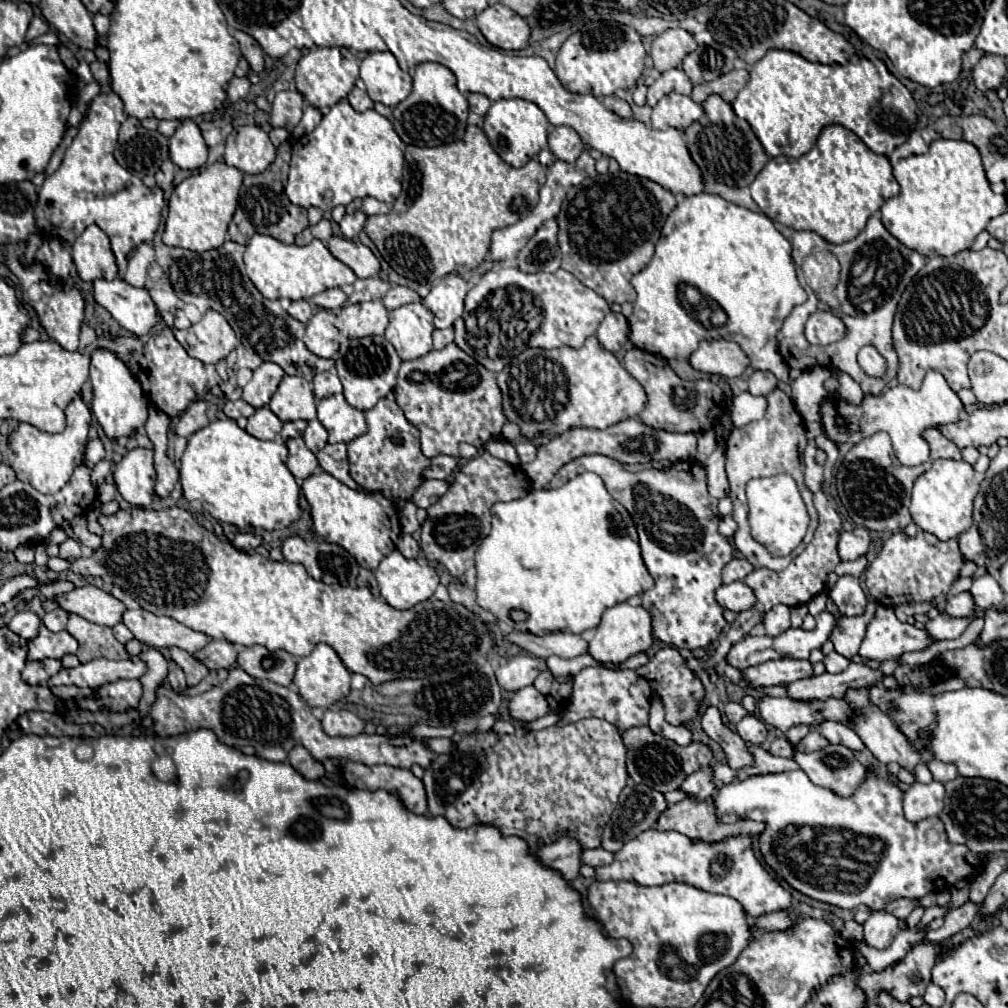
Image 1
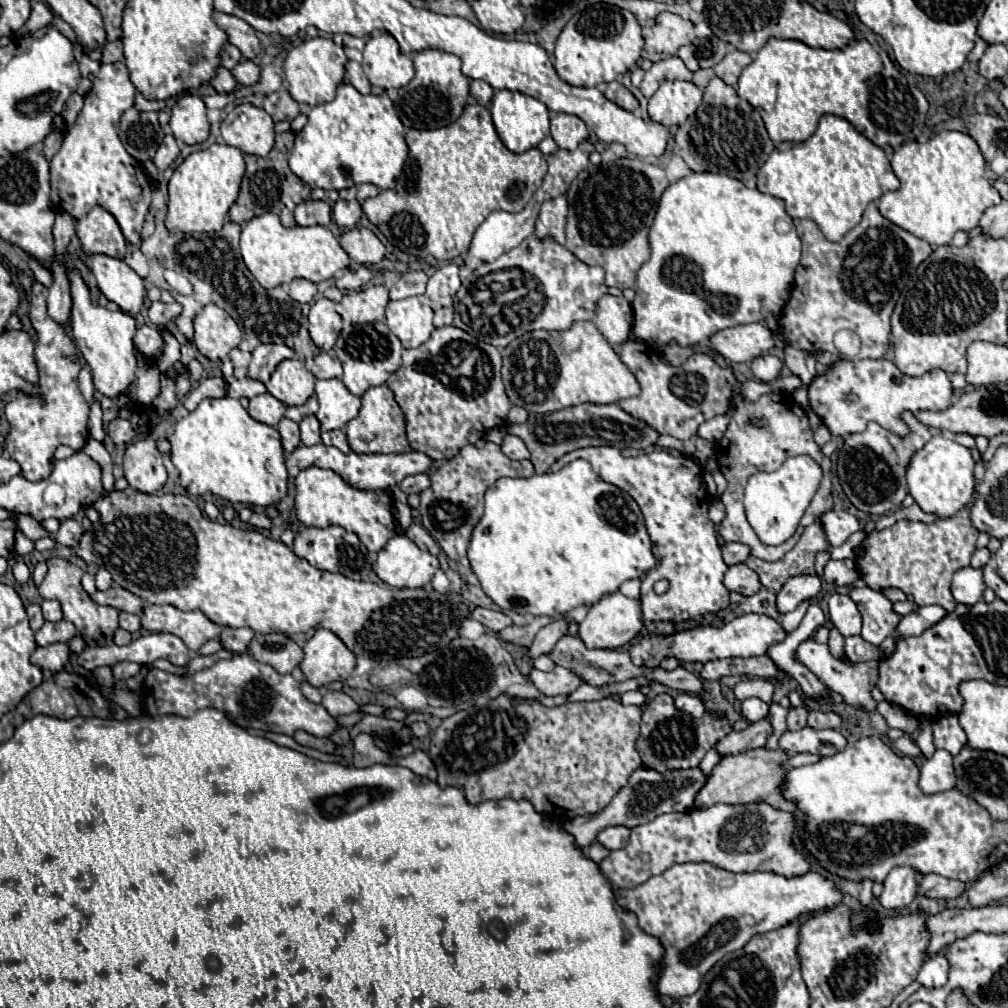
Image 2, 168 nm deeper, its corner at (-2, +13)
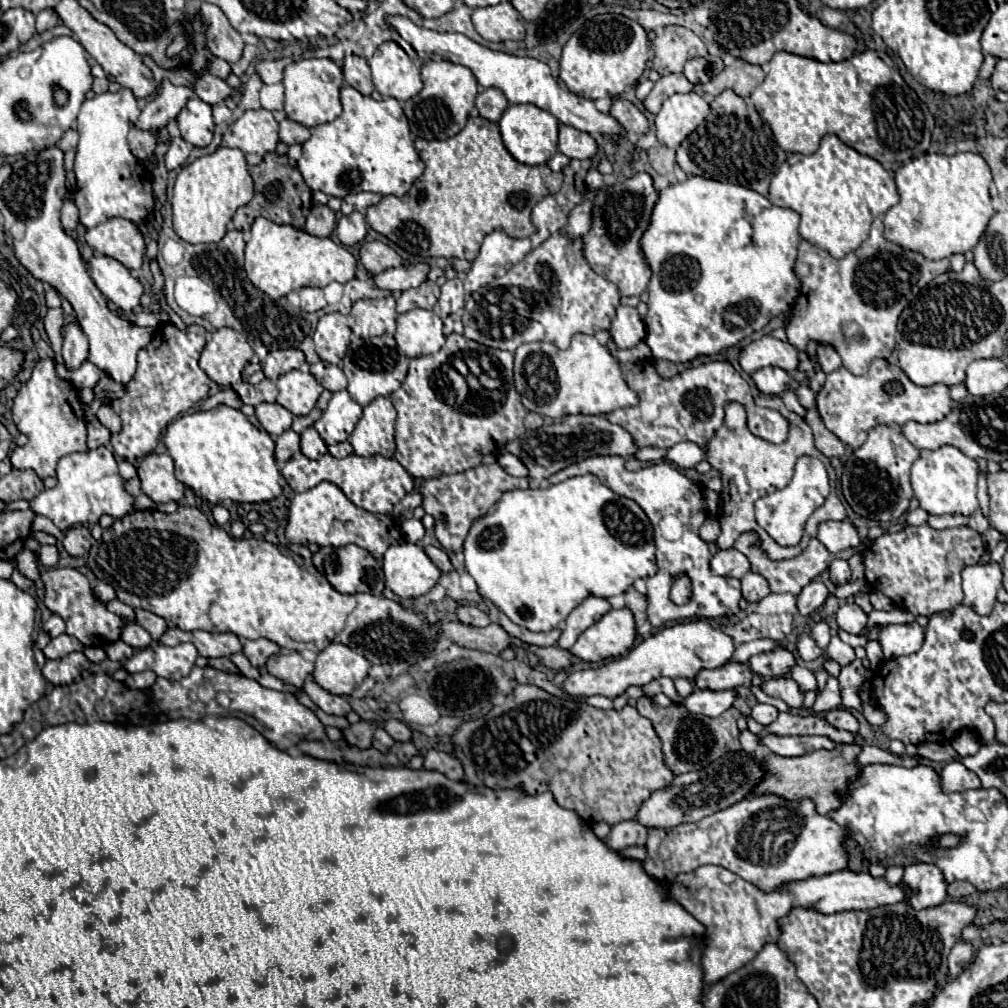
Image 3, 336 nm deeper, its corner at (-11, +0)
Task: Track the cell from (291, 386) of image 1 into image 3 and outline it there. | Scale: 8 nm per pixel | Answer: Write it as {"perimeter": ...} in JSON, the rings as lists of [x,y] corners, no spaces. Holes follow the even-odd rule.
{"perimeter":[[[292,370],[278,378],[278,390],[280,394],[276,402],[282,404],[292,414],[304,416],[314,408],[324,388],[316,382],[316,378],[310,372]]]}

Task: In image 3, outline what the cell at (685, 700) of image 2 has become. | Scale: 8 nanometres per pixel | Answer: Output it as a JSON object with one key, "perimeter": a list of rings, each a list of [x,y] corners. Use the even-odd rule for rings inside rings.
{"perimeter":[[[696,690],[684,700],[684,706],[694,714],[706,714],[710,718],[716,718],[724,710],[728,710],[736,698],[736,690]]]}

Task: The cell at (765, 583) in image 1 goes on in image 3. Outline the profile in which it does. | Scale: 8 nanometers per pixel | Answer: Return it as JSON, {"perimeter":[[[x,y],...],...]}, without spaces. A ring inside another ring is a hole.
{"perimeter":[[[744,532],[740,534],[740,538],[734,542],[734,548],[740,550],[748,560],[750,560],[750,566],[752,566],[752,572],[764,576],[770,584],[770,590],[780,594],[780,592],[792,592],[792,594],[800,594],[800,590],[812,582],[814,578],[818,578],[828,566],[830,562],[834,560],[834,556],[816,540],[812,538],[810,544],[806,546],[806,550],[802,550],[796,558],[788,558],[788,560],[780,560],[780,562],[772,562],[764,550],[762,550],[762,542],[760,542],[760,536],[756,532]]]}

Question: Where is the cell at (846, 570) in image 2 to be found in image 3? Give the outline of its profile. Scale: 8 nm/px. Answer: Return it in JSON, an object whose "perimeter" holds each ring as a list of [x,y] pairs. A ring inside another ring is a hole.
{"perimeter":[[[834,558],[830,564],[830,580],[834,584],[846,584],[850,580],[850,566],[842,558]]]}

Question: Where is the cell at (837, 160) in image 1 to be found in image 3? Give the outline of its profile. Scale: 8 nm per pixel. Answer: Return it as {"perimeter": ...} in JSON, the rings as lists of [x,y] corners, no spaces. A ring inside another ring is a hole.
{"perimeter":[[[828,134],[814,154],[788,157],[770,182],[768,200],[800,214],[800,238],[828,250],[832,258],[844,258],[868,238],[872,220],[898,204],[900,196],[880,162],[858,154],[838,136]]]}

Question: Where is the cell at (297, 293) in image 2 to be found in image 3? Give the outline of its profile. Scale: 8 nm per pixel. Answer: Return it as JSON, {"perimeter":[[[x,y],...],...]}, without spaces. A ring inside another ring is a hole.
{"perimeter":[[[302,288],[300,292],[300,300],[302,300],[302,310],[306,312],[318,312],[326,306],[326,300],[324,300],[324,294],[320,288]]]}

